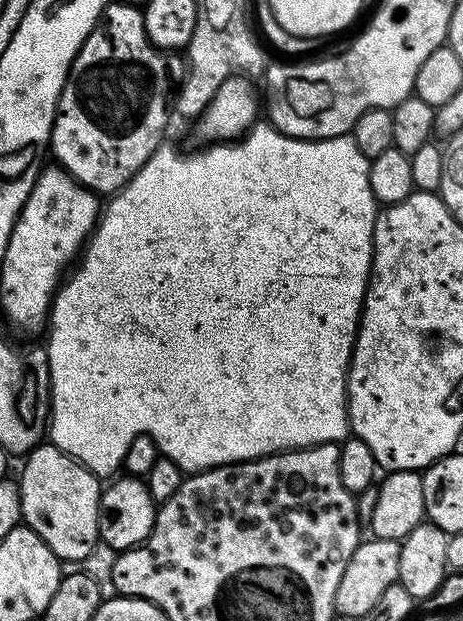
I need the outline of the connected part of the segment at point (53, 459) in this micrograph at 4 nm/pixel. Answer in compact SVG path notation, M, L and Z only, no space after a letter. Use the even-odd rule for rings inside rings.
M53 444L39 445L37 449L35 449L33 453L31 453L29 457L25 459L25 462L26 467L24 467L22 470L22 478L20 477L20 489L22 491L22 517L25 525L37 532L40 538L44 540L46 544L48 544L48 548L51 550L51 552L53 552L54 555L63 563L69 564L69 562L78 562L81 560L81 558L88 557L89 554L93 552L94 545L99 545L100 542L100 535L98 532L98 509L102 503L102 492L104 486L103 483L98 483L101 482L99 475L92 473L87 466L81 466L76 459L74 459L72 456L68 456L63 452L63 450L59 450L58 447Z

